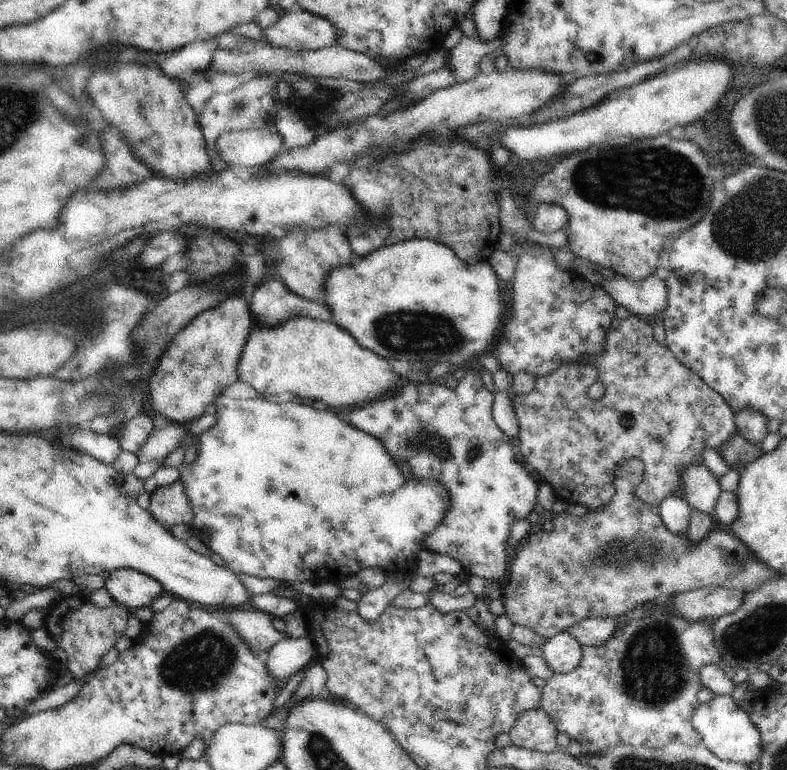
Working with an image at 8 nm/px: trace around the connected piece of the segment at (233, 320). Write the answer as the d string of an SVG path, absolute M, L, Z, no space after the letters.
M230 296L222 306L216 306L212 310L206 310L198 314L170 344L166 354L158 360L158 368L152 372L149 381L144 385L147 391L151 407L156 412L157 417L174 420L178 424L186 424L196 420L204 414L206 407L212 405L216 396L229 384L239 380L237 373L238 363L247 343L248 336L251 336L252 314L251 303L244 302L242 296Z

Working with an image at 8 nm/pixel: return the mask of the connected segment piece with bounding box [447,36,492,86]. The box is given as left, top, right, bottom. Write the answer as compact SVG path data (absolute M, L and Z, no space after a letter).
M463 36L460 42L448 53L447 65L454 74L452 86L476 78L482 65L480 61L486 54L492 52L490 46L474 39L474 37Z

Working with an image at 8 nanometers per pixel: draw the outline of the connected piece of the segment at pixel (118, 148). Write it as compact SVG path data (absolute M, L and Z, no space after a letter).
M109 125L98 130L98 136L102 140L106 164L95 180L96 187L106 192L112 188L130 188L132 184L140 184L154 176L154 172L138 160L118 136L112 134Z

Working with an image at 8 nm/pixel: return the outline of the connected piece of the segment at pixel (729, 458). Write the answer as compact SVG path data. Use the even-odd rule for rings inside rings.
M739 433L732 436L720 450L718 454L722 455L724 462L730 466L730 470L741 472L749 464L752 464L757 458L762 456L762 442L760 444L752 444L748 440L744 440L744 436Z

